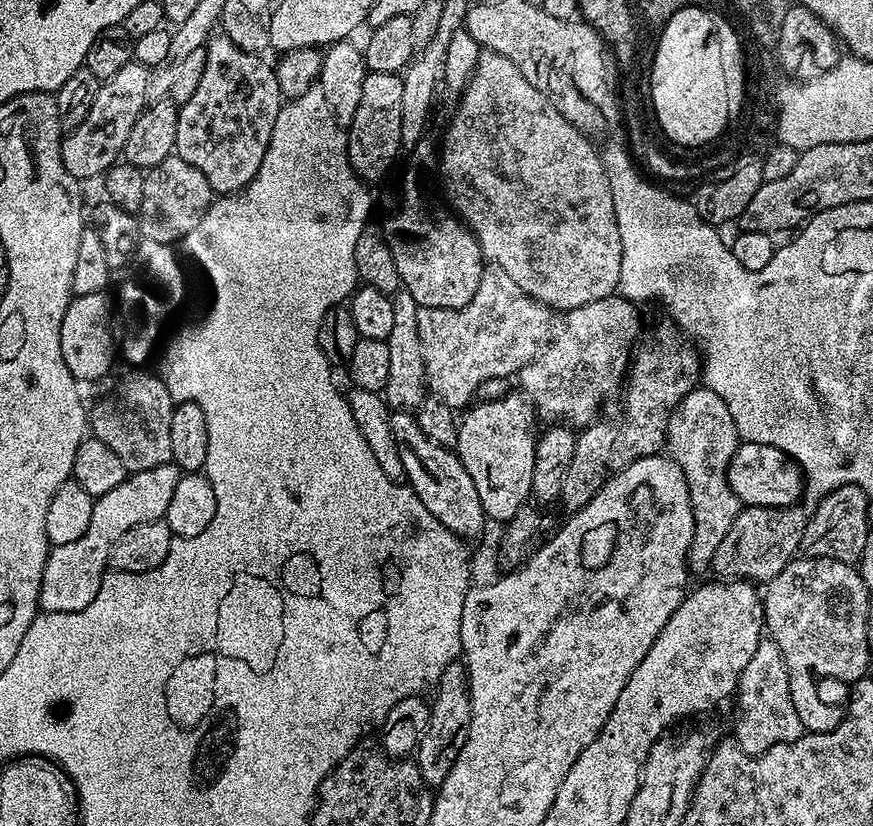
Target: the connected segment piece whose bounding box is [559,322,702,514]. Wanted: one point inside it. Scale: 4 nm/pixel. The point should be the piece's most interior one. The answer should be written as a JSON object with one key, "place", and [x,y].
{"place":[665,369]}

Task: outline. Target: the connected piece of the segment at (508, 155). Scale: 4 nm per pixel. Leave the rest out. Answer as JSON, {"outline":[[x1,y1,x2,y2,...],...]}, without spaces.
{"outline":[[483,51,476,63,470,79,463,85,464,93,460,96,460,105,444,132,444,141,438,144,438,164,440,160,440,180,444,183,444,196,447,207,474,234,480,243,480,252,489,265,501,268,506,276,530,298,548,305,557,313,563,314,578,306,586,306,586,302,598,302,602,298,613,295,618,289,618,274,622,274,622,237,618,232,592,232,588,228,588,216,576,216,576,200,564,200,564,148,568,146,568,128,572,124,556,107,530,82,526,82,522,70,514,66,505,56,496,52]]}

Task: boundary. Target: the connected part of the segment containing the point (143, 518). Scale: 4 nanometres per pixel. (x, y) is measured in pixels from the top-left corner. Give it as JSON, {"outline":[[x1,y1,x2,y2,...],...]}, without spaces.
{"outline":[[163,464,162,466,154,466,154,470,142,470,141,472,134,472,125,475,122,482,118,482,118,486,114,486,114,490,110,490,110,494,102,494,95,497,94,500,94,514,90,514,90,526,86,526,86,534,82,534,82,538,76,539,74,542,66,542,66,546,55,546,49,551,46,558,46,566,42,570,42,586,40,587,40,608,46,612,77,612,80,608,90,606,90,602,94,602,94,594,98,594,98,590,102,586,102,578,104,573,109,571,110,565,108,559,110,558,110,550,114,550,114,542,118,542,118,538,122,538,122,534,126,534,126,530,130,530,134,526,138,526,142,522,154,522,155,520,164,519,166,510,170,510,170,501,174,494,174,490,178,487,182,473,175,464]]}

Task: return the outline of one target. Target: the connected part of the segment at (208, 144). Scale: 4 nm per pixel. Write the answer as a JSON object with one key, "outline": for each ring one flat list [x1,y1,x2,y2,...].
{"outline":[[224,31,213,32,204,49,206,70,202,70,202,82,198,82,198,90,194,90,190,102,179,105,175,155,180,156,182,162,190,162,190,166,202,170,213,193,241,192,254,174,258,174,262,158,266,158,266,146,270,146,270,134,274,134,274,122,282,107,282,93,273,65,260,64,261,57,257,53,234,46]]}

